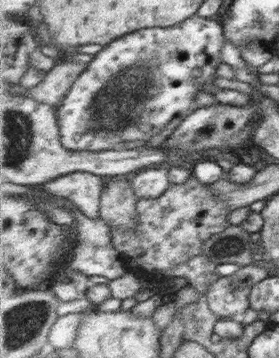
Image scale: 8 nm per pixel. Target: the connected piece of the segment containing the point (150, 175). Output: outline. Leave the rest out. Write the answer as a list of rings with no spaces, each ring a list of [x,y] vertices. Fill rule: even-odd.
[[[155,166],[131,176],[136,194],[141,198],[159,198],[171,187],[171,172],[162,166]]]

